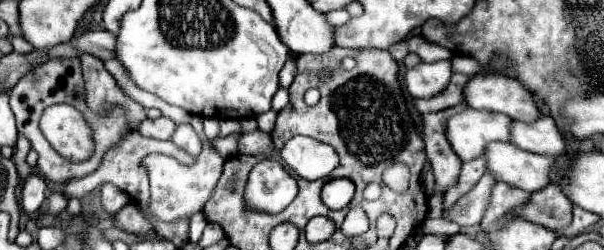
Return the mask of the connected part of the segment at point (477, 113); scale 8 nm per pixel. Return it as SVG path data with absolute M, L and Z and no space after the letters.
M467 108L447 122L447 140L457 156L467 162L483 156L489 142L511 142L511 118L487 110Z

